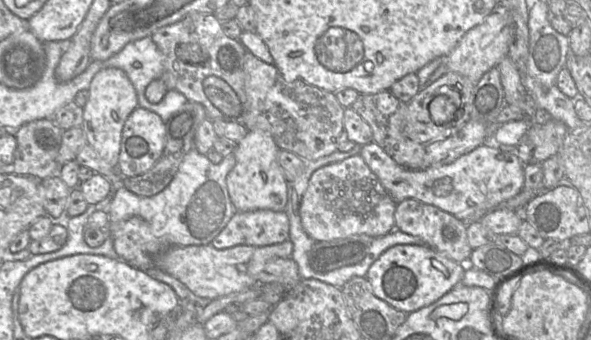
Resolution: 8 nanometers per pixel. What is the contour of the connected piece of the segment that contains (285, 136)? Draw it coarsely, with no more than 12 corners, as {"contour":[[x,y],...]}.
{"contour":[[248,50],[244,126],[304,161],[338,150],[345,108]]}

